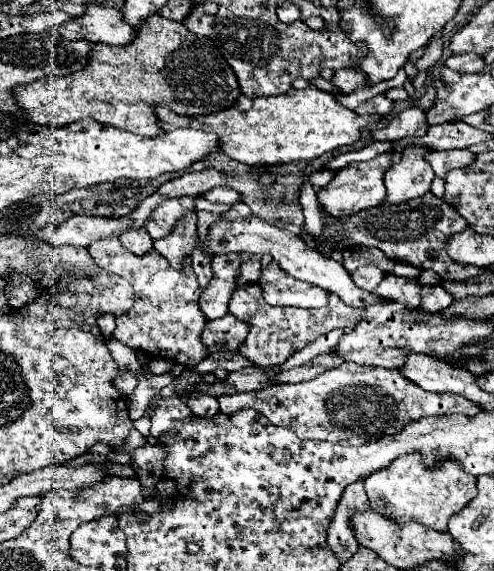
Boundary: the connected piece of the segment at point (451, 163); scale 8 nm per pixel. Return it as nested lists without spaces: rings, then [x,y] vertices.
[[[442,150],[426,154],[426,160],[432,164],[434,174],[444,178],[448,170],[470,166],[476,160],[476,154],[472,154],[470,150]]]

